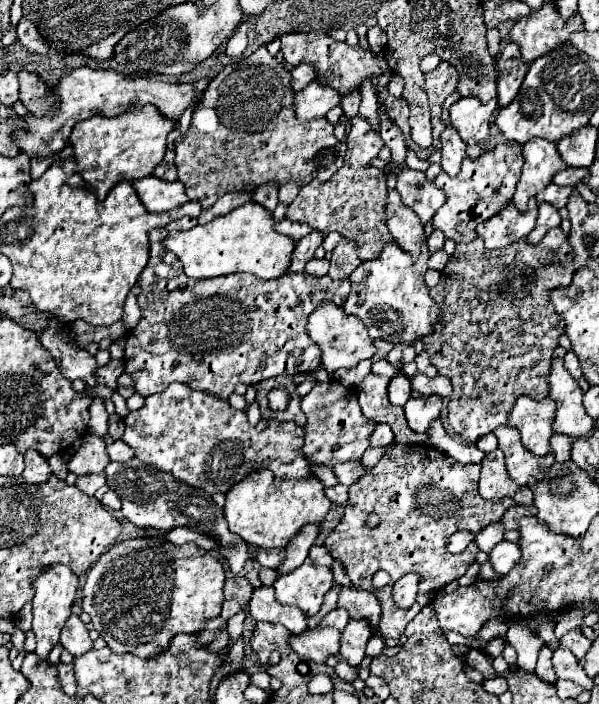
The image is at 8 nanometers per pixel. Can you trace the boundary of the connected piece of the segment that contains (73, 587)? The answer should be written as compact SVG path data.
M53 564L43 568L31 582L35 596L33 596L33 632L37 638L37 650L35 654L39 658L47 658L53 644L59 642L59 632L65 624L65 620L71 616L71 606L77 592L77 576L65 566L65 564Z

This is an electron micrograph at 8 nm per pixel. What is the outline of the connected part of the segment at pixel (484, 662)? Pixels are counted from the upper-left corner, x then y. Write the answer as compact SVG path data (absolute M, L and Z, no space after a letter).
M469 650L467 656L465 656L465 660L467 660L467 664L469 664L471 668L481 670L485 678L495 676L495 672L493 672L493 668L491 668L491 658L489 658L485 652L481 652L481 650Z

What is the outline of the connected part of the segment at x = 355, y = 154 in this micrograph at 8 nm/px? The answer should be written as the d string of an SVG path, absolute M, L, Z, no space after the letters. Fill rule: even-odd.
M353 116L351 128L347 134L347 154L343 168L327 182L309 182L299 190L295 200L289 204L285 218L291 222L305 222L311 228L317 228L323 234L339 232L347 240L353 240L359 248L361 260L377 258L385 242L391 240L391 234L385 226L385 172L373 168L369 162L383 148L383 140L371 128L367 118Z

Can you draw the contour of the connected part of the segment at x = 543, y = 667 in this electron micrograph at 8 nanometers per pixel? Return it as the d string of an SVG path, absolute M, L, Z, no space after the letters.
M543 646L541 650L539 650L539 660L537 660L537 668L535 668L535 674L543 680L543 682L549 682L549 684L553 684L557 678L555 678L555 670L553 670L553 666L551 666L551 654L553 654L553 650L551 648L547 648L547 646Z

